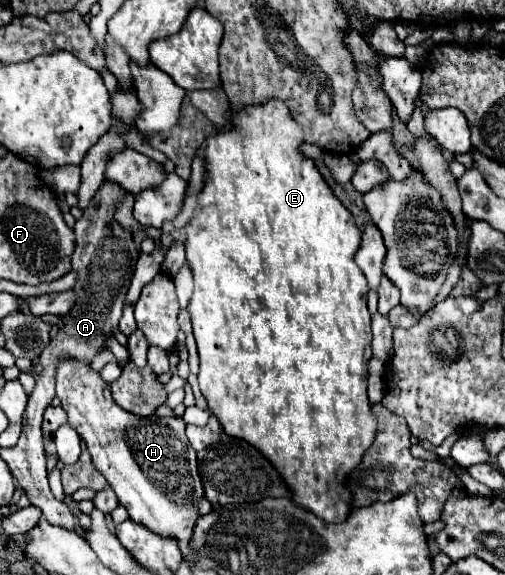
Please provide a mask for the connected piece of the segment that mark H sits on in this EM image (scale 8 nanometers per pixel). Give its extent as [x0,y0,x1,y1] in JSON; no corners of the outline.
[56,359,204,555]

